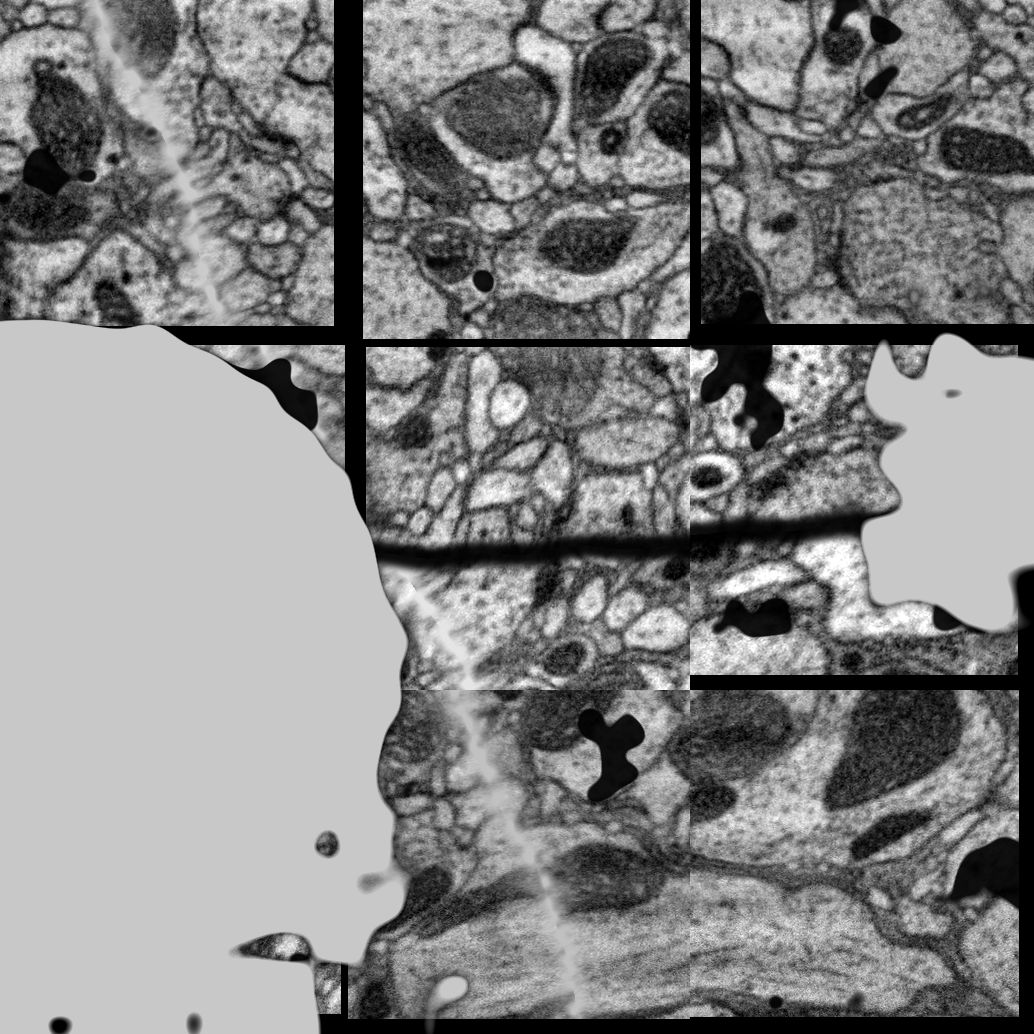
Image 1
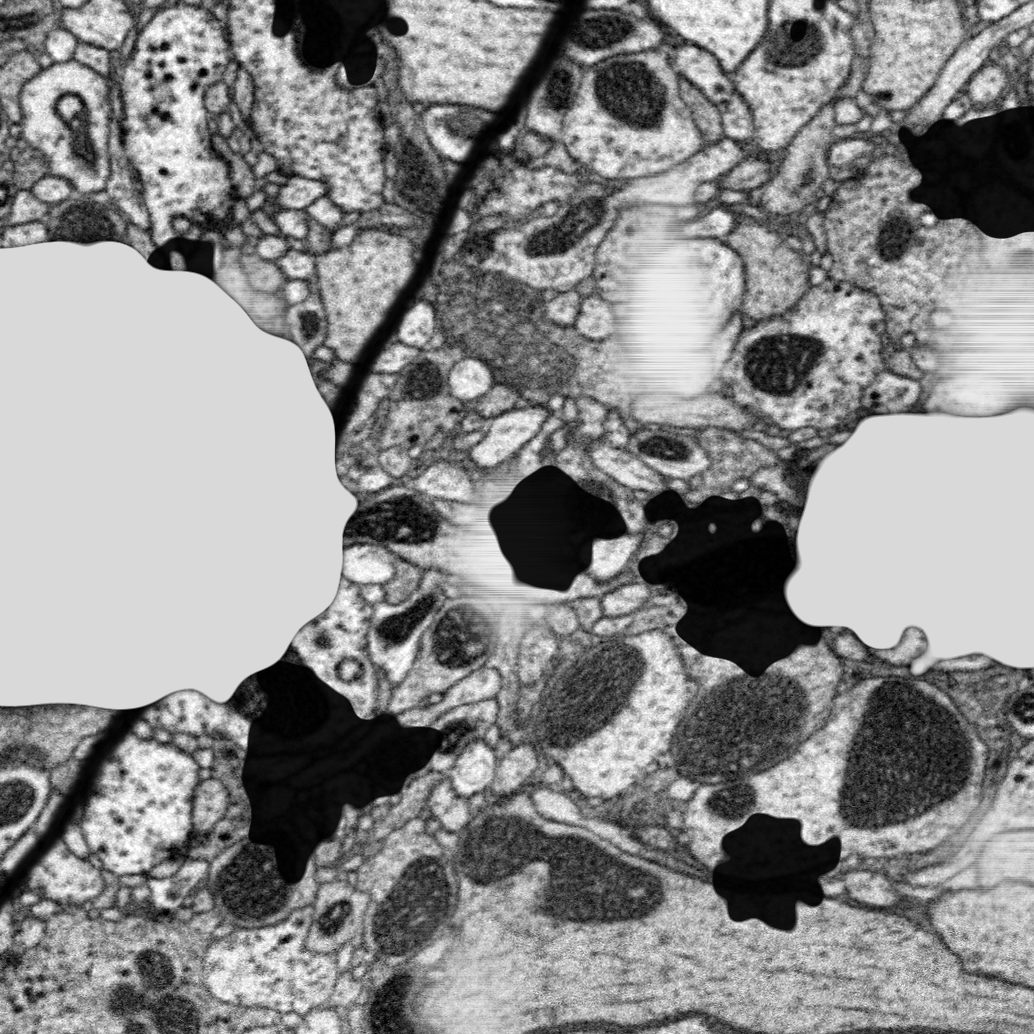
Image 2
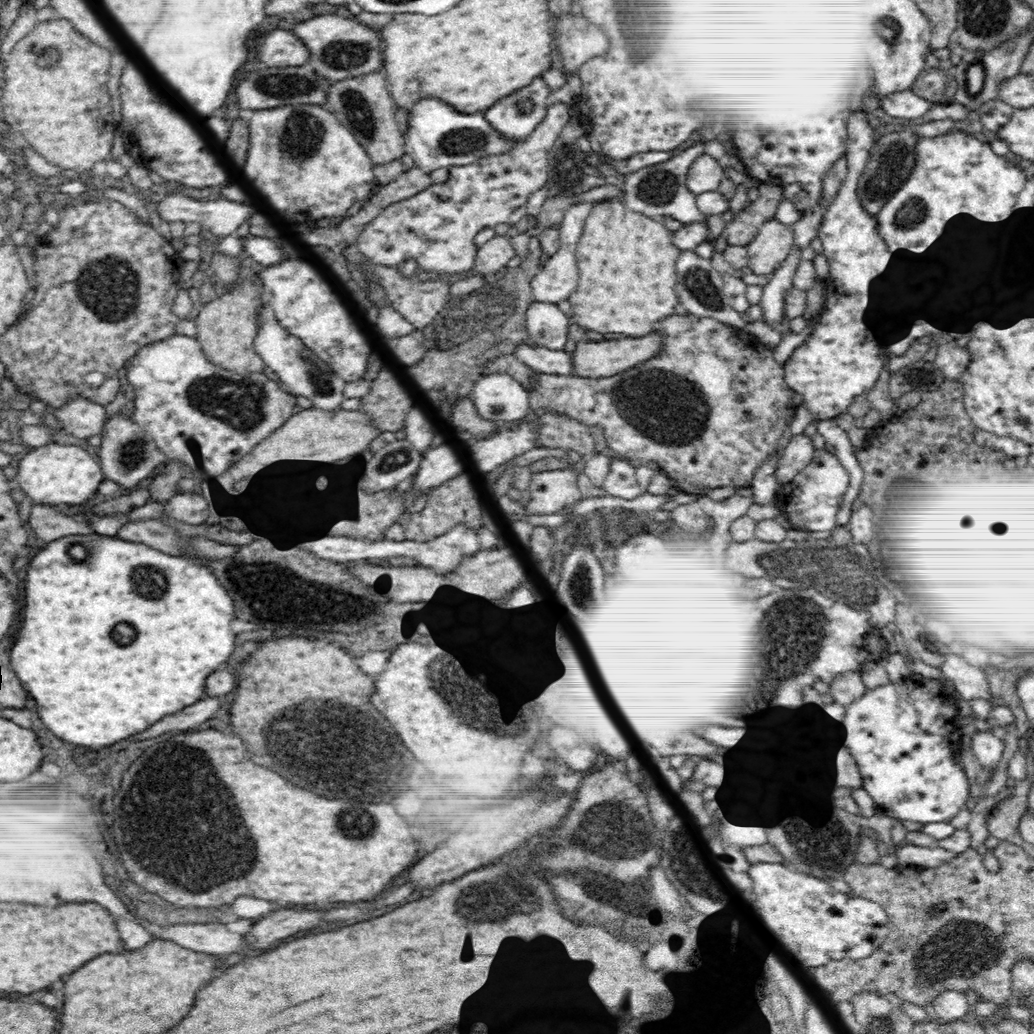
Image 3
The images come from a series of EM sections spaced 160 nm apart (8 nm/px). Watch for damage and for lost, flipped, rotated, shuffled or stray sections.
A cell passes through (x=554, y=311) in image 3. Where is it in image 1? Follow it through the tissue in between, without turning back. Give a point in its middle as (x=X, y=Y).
(x=484, y=373)

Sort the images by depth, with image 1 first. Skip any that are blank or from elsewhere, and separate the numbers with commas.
1, 2, 3

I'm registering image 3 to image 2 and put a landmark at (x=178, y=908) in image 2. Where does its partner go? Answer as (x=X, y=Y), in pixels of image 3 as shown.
(x=893, y=864)

